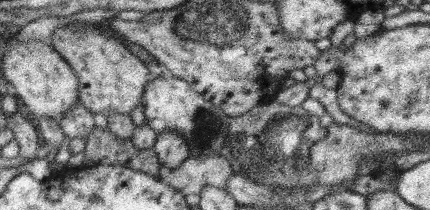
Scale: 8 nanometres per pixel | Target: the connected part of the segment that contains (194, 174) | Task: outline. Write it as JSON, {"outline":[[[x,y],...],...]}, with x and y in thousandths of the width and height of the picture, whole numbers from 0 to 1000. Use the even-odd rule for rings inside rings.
{"outline":[[[509,743],[435,748],[416,800],[393,810],[372,790],[370,838],[379,876],[435,924],[463,924],[472,895],[528,905],[528,857],[542,838],[533,767]]]}

